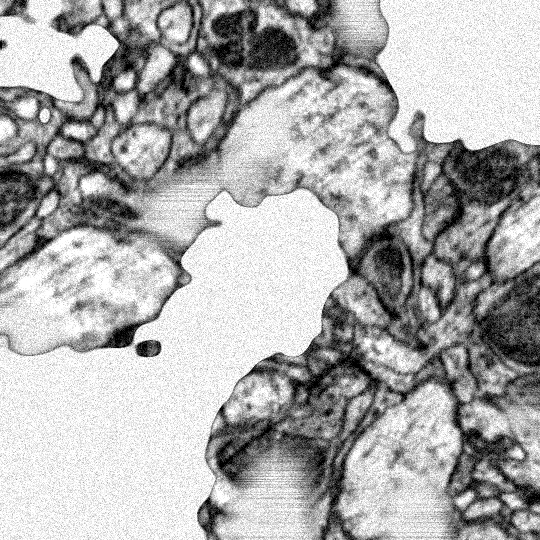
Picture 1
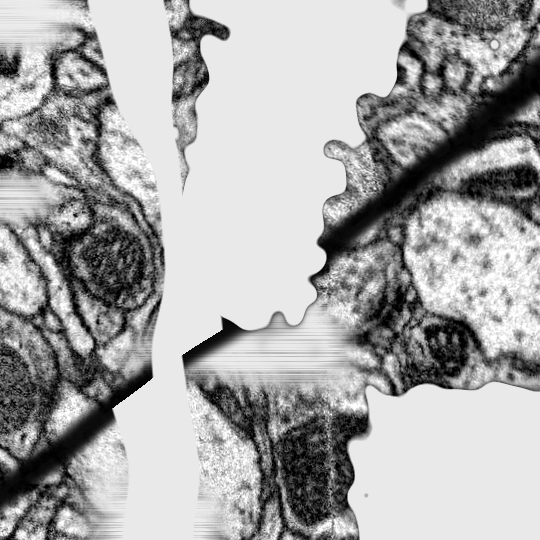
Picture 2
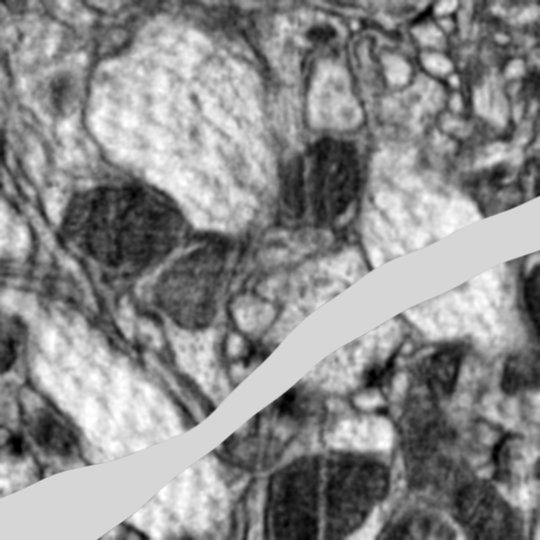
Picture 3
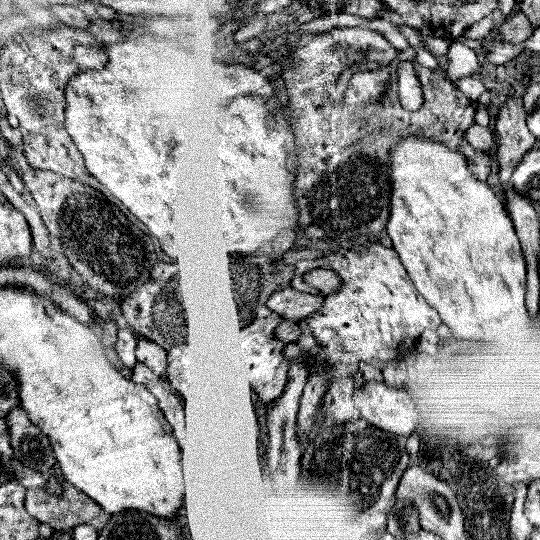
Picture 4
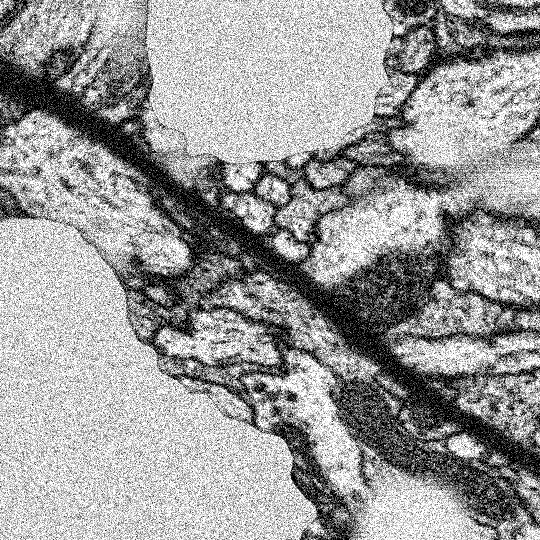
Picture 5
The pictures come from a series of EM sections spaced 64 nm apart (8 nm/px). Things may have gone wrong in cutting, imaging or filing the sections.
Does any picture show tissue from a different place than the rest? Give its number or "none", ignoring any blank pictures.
5

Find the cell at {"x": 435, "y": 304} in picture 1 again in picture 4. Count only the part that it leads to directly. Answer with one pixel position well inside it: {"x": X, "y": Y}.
{"x": 149, "y": 354}

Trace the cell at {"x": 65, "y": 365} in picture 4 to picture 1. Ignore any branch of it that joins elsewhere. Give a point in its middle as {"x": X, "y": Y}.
{"x": 399, "y": 461}

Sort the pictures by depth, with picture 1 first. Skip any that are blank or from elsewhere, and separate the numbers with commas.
1, 2, 3, 4

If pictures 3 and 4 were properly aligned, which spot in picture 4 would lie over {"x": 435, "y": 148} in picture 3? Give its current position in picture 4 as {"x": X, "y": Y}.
{"x": 466, "y": 160}

